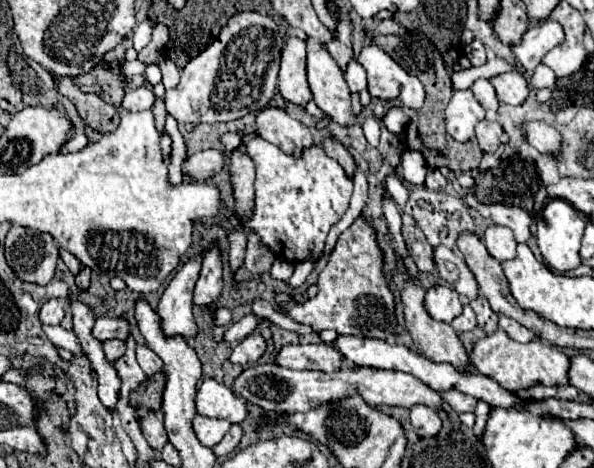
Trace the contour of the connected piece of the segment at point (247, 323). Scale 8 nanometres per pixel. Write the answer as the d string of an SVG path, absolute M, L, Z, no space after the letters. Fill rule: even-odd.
M243 316L239 322L235 324L229 324L225 334L223 334L223 340L225 342L241 342L243 338L247 338L257 326L257 320L255 316Z

